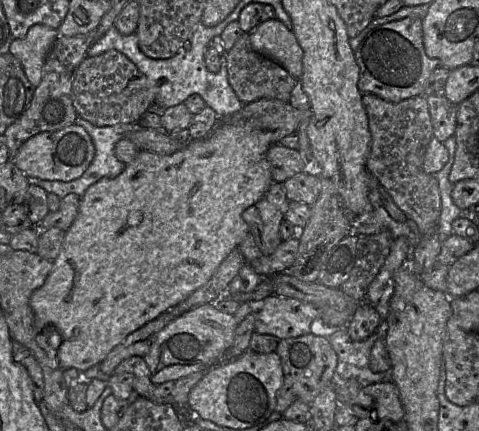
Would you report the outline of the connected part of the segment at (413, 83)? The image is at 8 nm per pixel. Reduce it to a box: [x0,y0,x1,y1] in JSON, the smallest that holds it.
[355,17,440,103]

